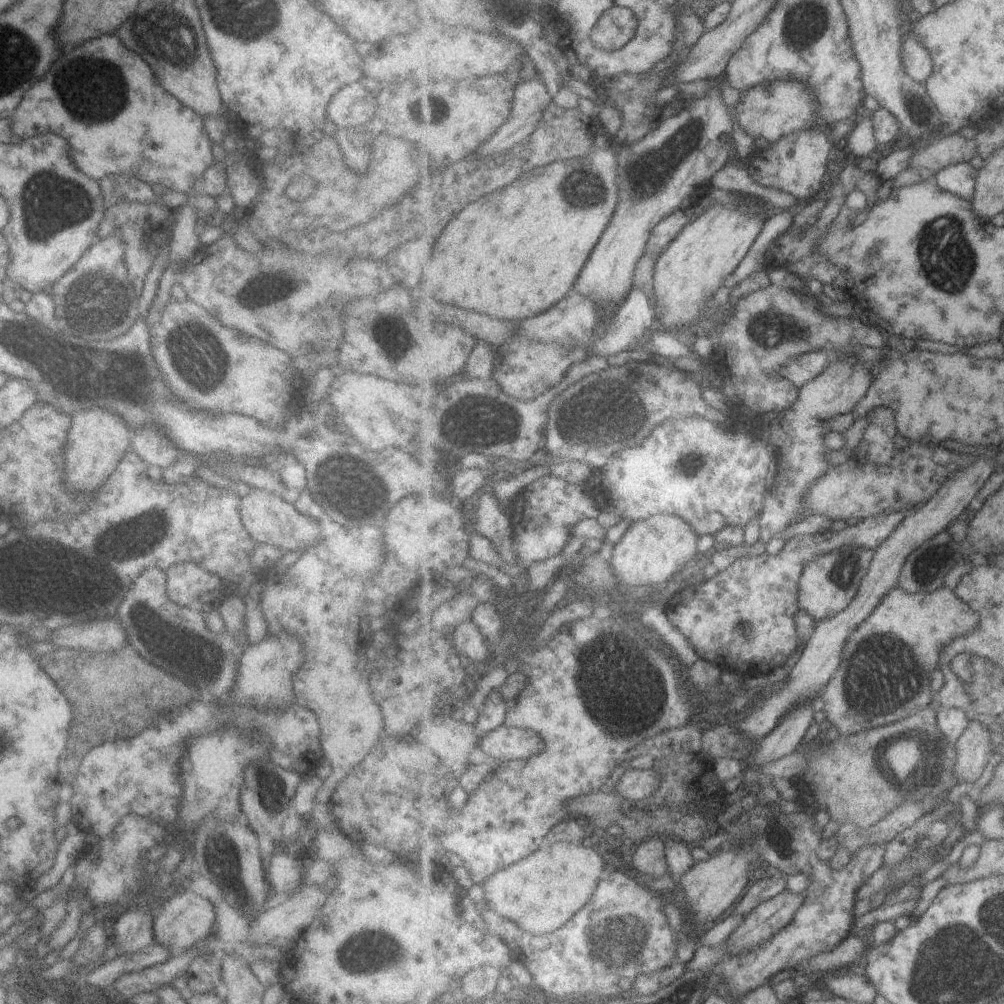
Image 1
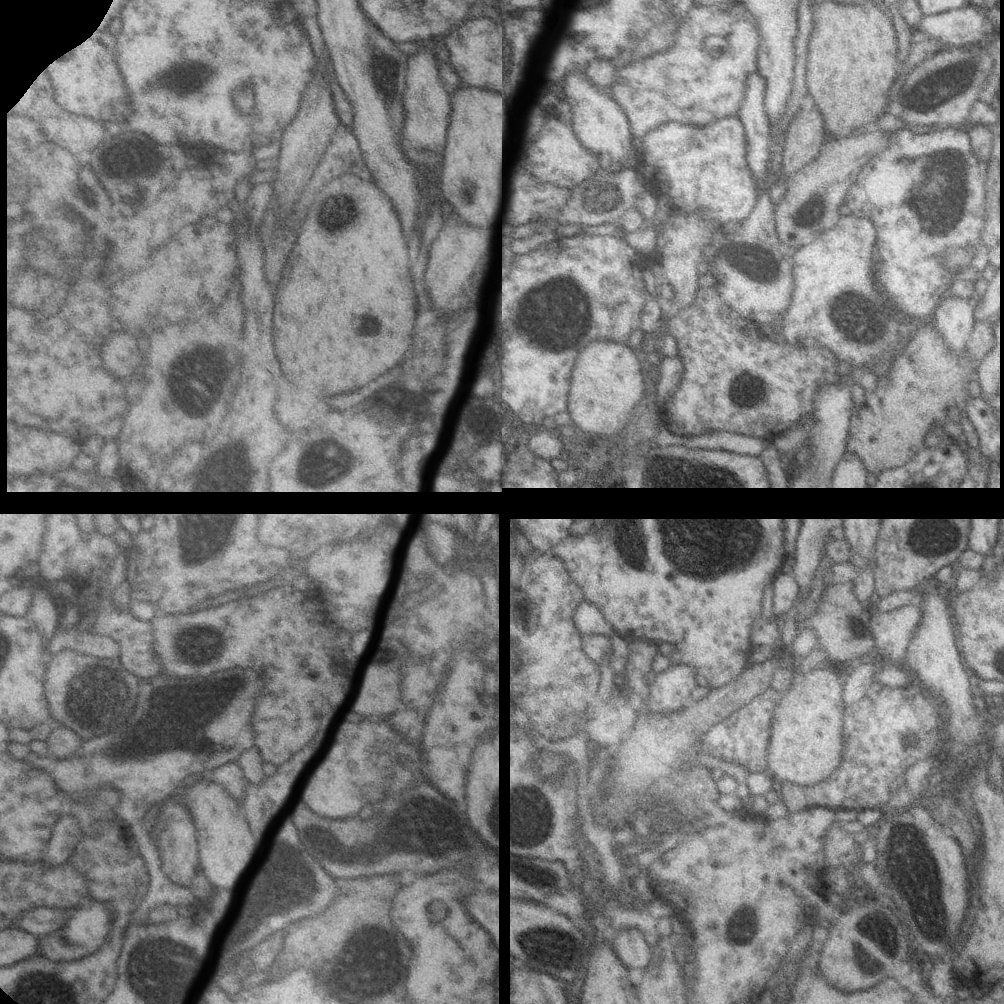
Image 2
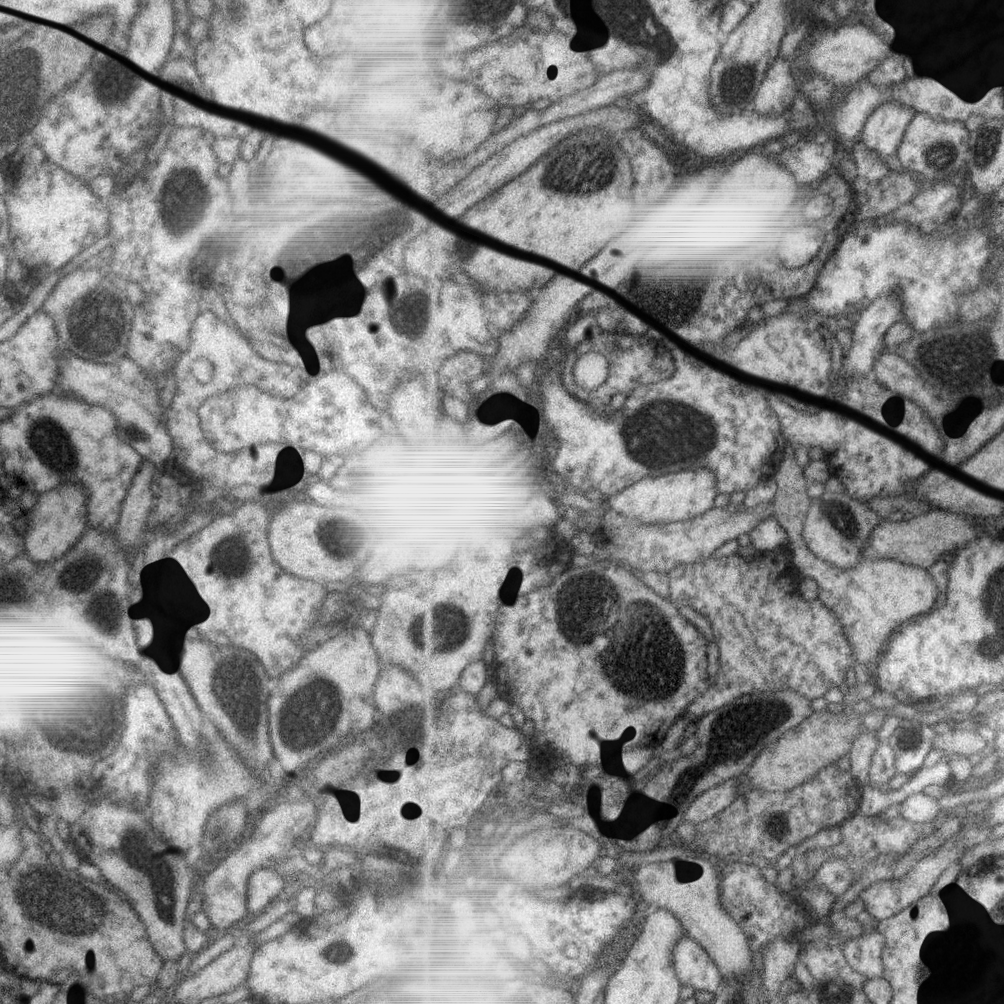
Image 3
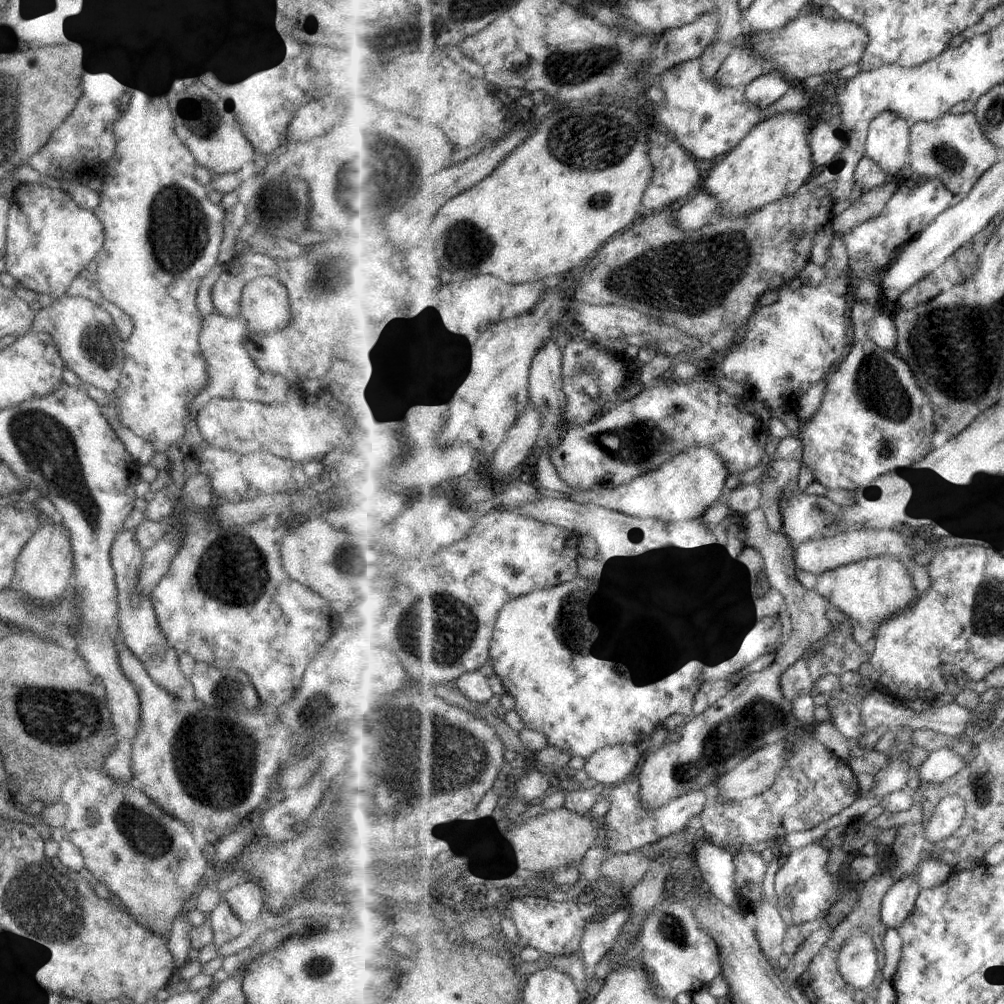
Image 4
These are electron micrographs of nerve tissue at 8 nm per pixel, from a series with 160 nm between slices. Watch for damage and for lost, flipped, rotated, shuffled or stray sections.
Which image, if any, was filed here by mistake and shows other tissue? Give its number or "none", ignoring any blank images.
none

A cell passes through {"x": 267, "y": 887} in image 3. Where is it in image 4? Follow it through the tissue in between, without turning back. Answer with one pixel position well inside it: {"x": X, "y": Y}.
{"x": 246, "y": 901}

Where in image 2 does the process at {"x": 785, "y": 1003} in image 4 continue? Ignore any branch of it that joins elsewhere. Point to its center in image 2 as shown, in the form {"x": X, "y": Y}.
{"x": 894, "y": 630}

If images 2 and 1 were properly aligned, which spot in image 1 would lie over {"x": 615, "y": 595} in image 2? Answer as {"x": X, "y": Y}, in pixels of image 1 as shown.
{"x": 521, "y": 644}

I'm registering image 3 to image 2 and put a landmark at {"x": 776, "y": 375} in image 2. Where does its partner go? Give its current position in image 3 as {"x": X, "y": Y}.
{"x": 782, "y": 634}

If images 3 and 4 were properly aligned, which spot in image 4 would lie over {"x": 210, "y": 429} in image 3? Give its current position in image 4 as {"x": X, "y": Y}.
{"x": 208, "y": 440}

